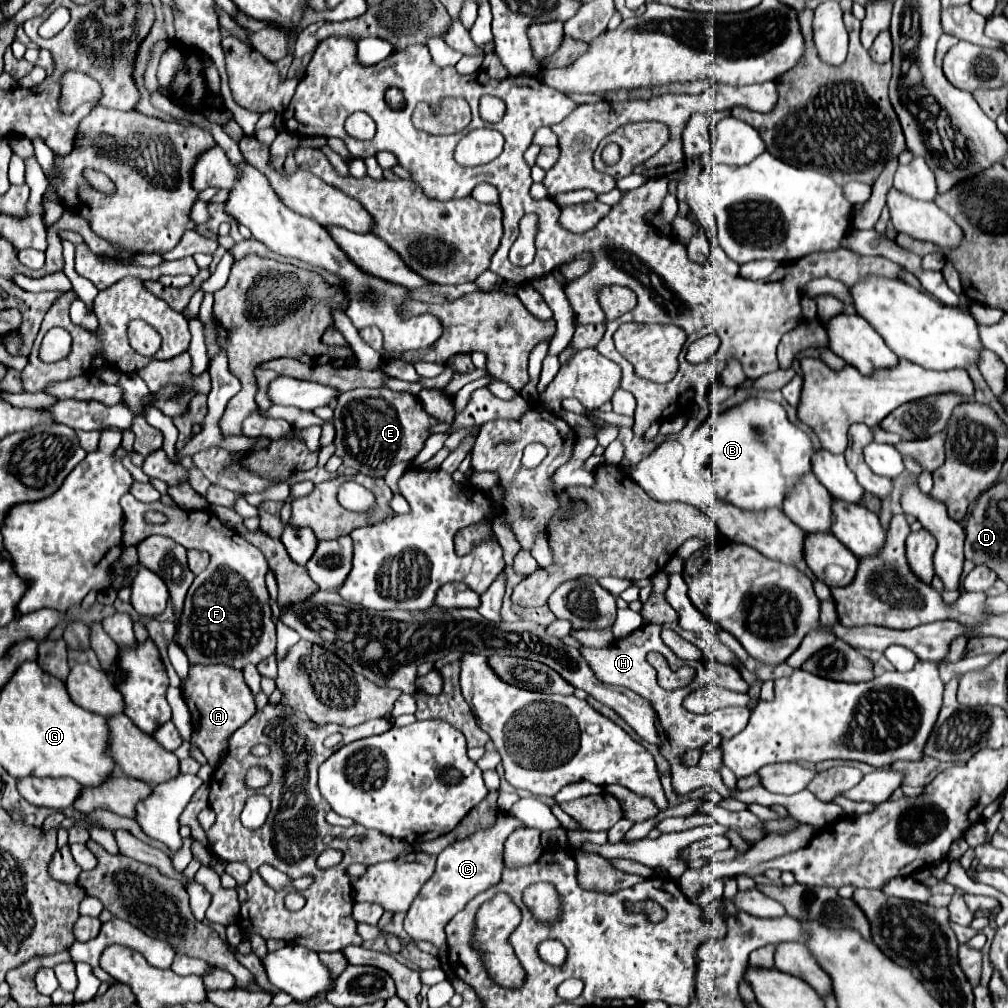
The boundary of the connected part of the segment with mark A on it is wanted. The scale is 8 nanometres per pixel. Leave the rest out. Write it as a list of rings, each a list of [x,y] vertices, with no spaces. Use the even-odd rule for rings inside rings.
[[[190,667],[190,675],[182,685],[182,697],[192,713],[194,731],[190,743],[206,755],[212,769],[220,767],[228,751],[228,739],[256,713],[254,697],[242,679],[242,673],[232,671],[230,667]]]

